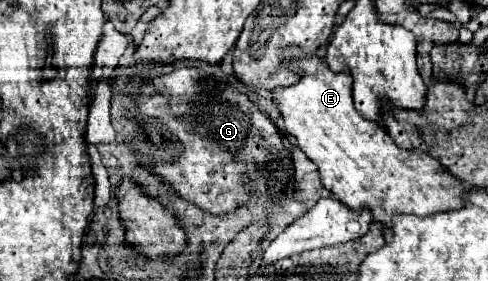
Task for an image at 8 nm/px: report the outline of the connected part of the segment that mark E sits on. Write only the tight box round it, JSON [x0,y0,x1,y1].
[273,52,465,226]

